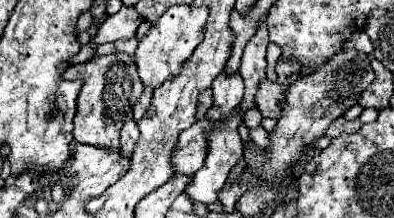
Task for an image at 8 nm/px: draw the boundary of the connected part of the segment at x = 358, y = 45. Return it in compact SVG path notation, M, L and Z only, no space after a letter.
M359 31L359 33L355 33L355 35L349 39L349 43L345 43L343 49L359 49L361 53L367 53L367 55L369 55L369 53L373 51L373 45L371 45L367 33L365 33L365 31Z

